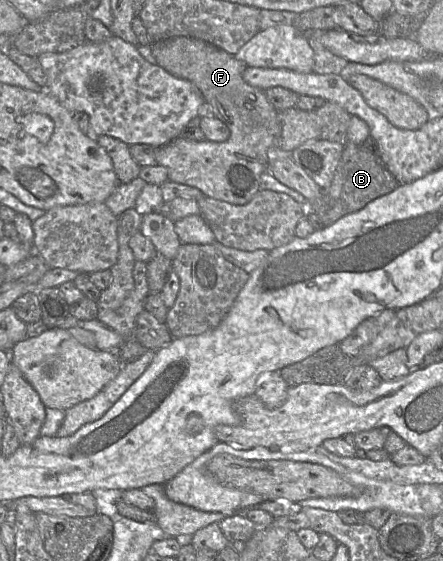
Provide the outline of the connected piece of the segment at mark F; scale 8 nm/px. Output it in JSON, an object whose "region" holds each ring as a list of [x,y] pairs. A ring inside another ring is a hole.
{"region":[[[177,36],[156,41],[151,44],[152,53],[159,66],[175,77],[190,81],[208,103],[213,115],[221,120],[230,130],[226,141],[214,142],[193,141],[183,135],[174,141],[157,148],[155,158],[158,165],[168,170],[168,181],[190,185],[199,189],[205,196],[226,201],[236,205],[244,205],[260,191],[260,176],[268,170],[269,156],[281,131],[279,112],[268,101],[265,92],[246,83],[242,77],[247,65],[235,55],[200,39]]]}

